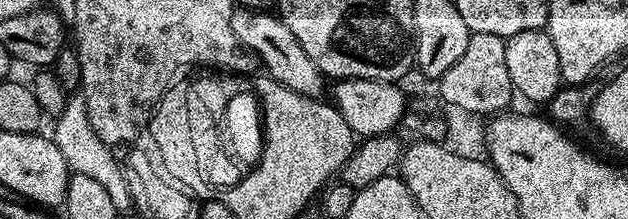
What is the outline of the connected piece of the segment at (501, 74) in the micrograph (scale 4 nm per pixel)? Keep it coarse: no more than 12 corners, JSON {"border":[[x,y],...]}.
{"border":[[470,34],[436,80],[446,108],[478,117],[515,99],[505,40]]}

